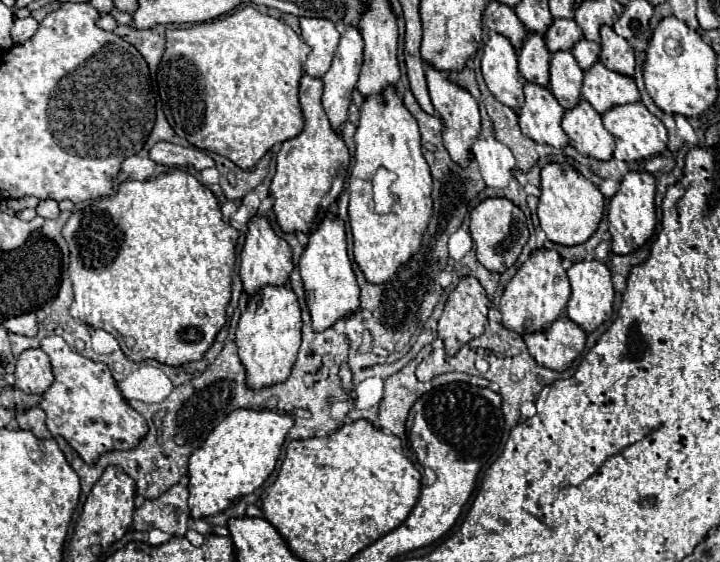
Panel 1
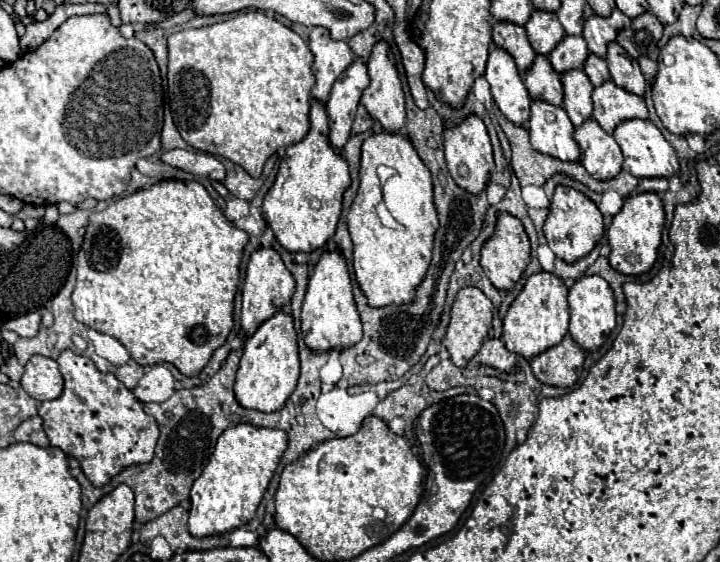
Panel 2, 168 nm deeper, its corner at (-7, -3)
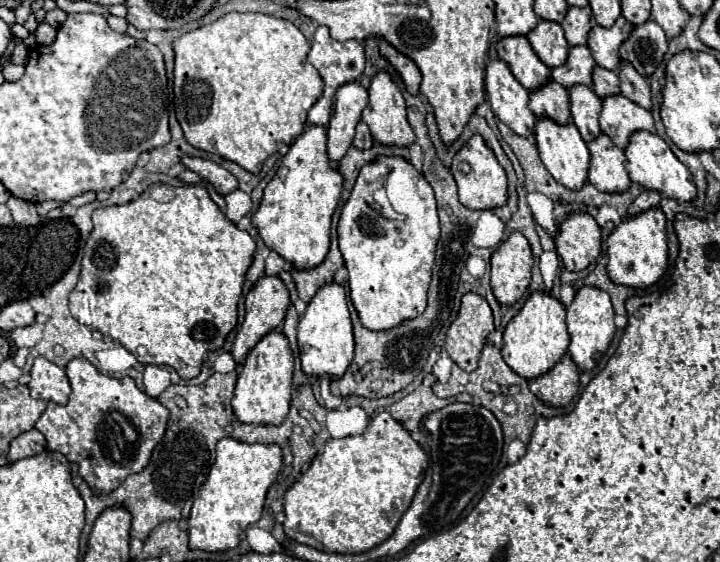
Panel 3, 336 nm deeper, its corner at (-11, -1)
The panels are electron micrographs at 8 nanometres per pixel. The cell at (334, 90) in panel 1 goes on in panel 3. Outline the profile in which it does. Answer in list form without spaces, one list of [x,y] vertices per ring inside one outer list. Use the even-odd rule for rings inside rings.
[[[354,80],[336,90],[332,118],[328,124],[328,158],[338,162],[352,146],[354,128],[360,122],[360,114],[368,104],[366,88]]]

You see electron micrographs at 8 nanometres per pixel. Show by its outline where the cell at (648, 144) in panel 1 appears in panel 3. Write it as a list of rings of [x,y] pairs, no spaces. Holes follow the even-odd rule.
[[[646,130],[634,132],[624,152],[626,152],[626,170],[632,182],[640,182],[640,186],[644,188],[660,190],[660,194],[676,200],[692,200],[696,196],[696,186],[690,170],[674,156],[670,146],[658,134]]]

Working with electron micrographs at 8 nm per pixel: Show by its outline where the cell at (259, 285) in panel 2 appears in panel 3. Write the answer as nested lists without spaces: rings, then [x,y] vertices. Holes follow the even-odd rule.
[[[264,274],[262,278],[256,280],[256,284],[252,286],[252,290],[246,294],[246,318],[244,318],[244,324],[240,328],[240,332],[236,334],[236,340],[234,340],[234,346],[232,346],[232,354],[236,358],[238,364],[242,364],[244,356],[248,354],[248,350],[264,336],[268,334],[270,330],[278,328],[280,322],[284,320],[284,314],[290,306],[290,292],[286,288],[286,284],[278,278],[278,276],[268,276]]]

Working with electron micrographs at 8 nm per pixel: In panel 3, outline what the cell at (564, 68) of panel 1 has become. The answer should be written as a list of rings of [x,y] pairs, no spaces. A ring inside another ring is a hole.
[[[576,84],[570,90],[570,112],[572,112],[572,122],[580,130],[582,138],[590,142],[600,134],[598,126],[598,116],[602,110],[602,100],[598,94],[584,84]]]

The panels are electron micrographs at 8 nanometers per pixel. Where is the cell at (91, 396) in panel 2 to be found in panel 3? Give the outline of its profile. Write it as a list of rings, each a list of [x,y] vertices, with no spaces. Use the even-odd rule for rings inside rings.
[[[84,356],[72,358],[68,362],[66,376],[72,386],[72,394],[70,394],[68,402],[64,406],[48,402],[46,410],[42,412],[40,420],[36,422],[36,428],[44,434],[48,450],[62,452],[70,462],[78,464],[80,476],[88,482],[88,486],[92,488],[94,494],[110,494],[112,490],[116,490],[116,486],[120,482],[124,482],[124,478],[128,474],[134,474],[134,472],[140,472],[146,468],[154,446],[162,440],[162,436],[166,432],[168,410],[158,400],[154,400],[154,398],[146,396],[142,390],[138,390],[138,386],[134,384],[134,380],[130,376],[110,378],[110,376],[102,374],[100,370],[96,370],[94,364]]]

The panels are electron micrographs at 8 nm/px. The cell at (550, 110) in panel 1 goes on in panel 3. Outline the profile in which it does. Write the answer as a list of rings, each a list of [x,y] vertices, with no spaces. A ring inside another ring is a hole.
[[[538,118],[536,122],[536,146],[540,152],[540,158],[548,172],[564,186],[576,190],[582,186],[582,182],[588,178],[588,164],[590,164],[590,152],[586,148],[586,142],[582,140],[580,132],[572,122],[568,124],[558,124],[552,118]]]

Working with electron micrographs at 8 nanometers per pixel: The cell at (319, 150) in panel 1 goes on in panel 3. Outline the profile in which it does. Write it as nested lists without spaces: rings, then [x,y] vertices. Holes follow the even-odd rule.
[[[310,124],[304,134],[290,144],[276,176],[264,188],[264,196],[258,212],[252,216],[252,224],[266,246],[276,250],[296,268],[318,266],[330,248],[330,224],[342,186],[344,176],[340,170],[330,166],[326,152],[326,128],[320,124]]]

